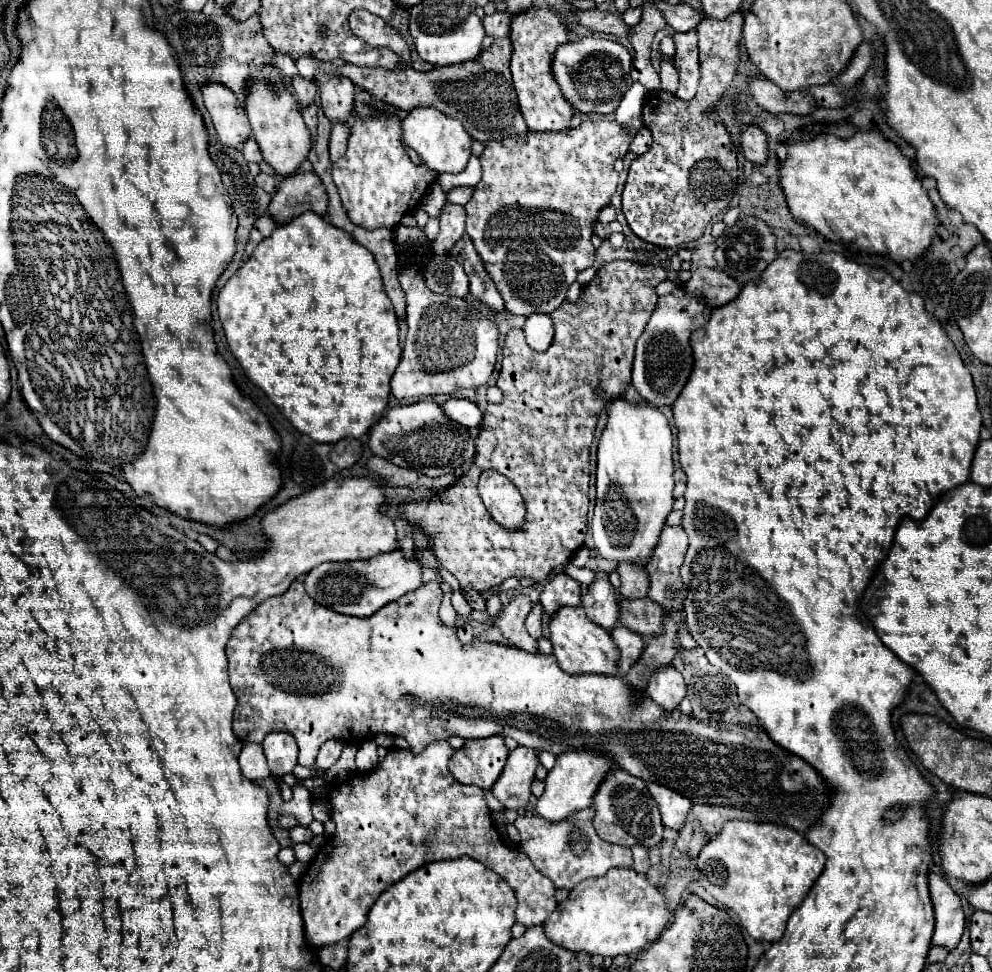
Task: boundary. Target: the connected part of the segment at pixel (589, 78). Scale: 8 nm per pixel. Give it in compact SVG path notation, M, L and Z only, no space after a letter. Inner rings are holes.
M581 37L579 41L561 45L553 59L553 75L565 95L565 99L573 105L575 111L581 113L613 113L623 95L633 85L631 81L631 53L619 45L617 41L597 39L597 37Z

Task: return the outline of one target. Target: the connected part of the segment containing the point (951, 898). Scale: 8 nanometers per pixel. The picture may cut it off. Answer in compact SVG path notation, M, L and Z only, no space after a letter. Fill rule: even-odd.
M929 873L929 889L931 889L931 899L933 899L935 919L937 919L933 945L953 951L959 945L963 929L965 929L965 915L963 915L961 899L937 873Z

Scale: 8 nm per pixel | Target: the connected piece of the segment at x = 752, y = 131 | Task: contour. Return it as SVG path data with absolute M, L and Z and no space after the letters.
M751 125L741 133L741 147L743 147L743 155L749 163L753 165L765 165L767 157L769 157L769 147L767 147L767 135Z

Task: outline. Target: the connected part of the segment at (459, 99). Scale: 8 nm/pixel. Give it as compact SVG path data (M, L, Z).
M505 37L505 39L495 39L495 43L489 49L485 49L475 61L465 61L461 65L433 67L427 73L409 67L387 71L387 69L363 69L355 65L343 65L331 69L329 75L333 73L339 77L347 77L359 89L371 93L375 99L395 105L403 111L411 111L417 107L435 107L441 113L459 119L473 139L481 143L489 143L511 135L523 135L529 131L519 111L517 93L509 71L509 59L511 59L511 41L509 37Z

